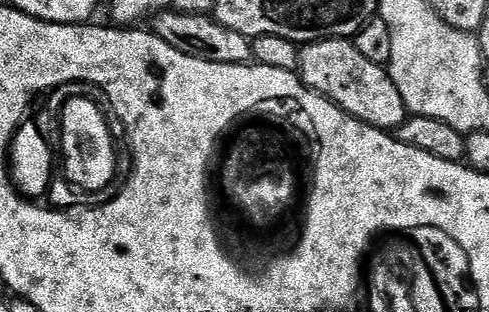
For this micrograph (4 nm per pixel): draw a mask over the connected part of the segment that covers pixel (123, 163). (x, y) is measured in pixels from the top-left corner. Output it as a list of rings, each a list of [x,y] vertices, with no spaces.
[[[77,86],[66,89],[59,100],[59,112],[62,114],[63,111],[69,110],[69,106],[73,106],[73,102],[89,102],[89,106],[93,106],[93,110],[97,110],[97,114],[105,117],[105,134],[109,134],[109,150],[113,150],[113,174],[109,174],[109,182],[105,182],[105,186],[81,186],[81,182],[77,182],[77,178],[73,178],[73,174],[69,174],[69,154],[59,154],[50,178],[52,205],[57,208],[101,206],[121,192],[125,183],[129,181],[129,175],[133,172],[133,155],[129,148],[129,139],[119,131],[118,123],[110,117],[111,107],[108,101],[94,93],[92,89]]]

